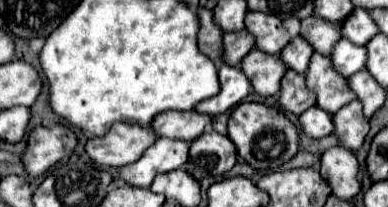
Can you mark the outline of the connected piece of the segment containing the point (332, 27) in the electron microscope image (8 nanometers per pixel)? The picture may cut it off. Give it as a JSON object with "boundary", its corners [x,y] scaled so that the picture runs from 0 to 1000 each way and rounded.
{"boundary":[[[796,77],[776,97],[776,174],[807,213],[832,271],[853,271],[863,213],[879,184],[879,116],[822,97],[822,77]]]}

